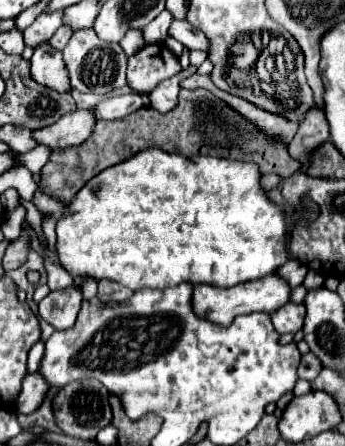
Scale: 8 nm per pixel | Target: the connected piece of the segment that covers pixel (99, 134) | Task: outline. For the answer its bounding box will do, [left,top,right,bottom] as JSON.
[41,89,301,201]

